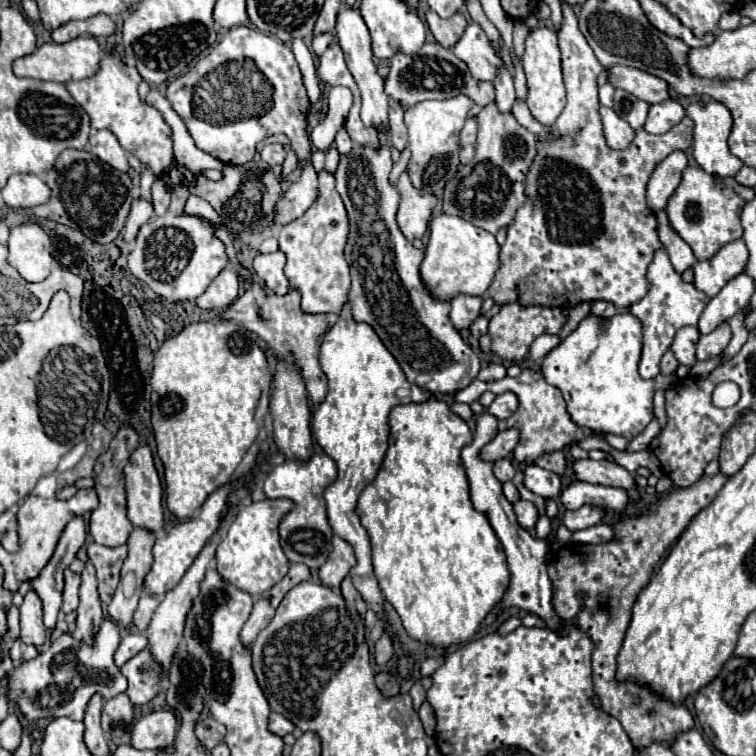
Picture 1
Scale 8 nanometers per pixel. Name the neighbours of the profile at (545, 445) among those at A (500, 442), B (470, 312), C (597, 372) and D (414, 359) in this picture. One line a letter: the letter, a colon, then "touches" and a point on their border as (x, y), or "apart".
A: touches (518, 437)
B: apart
C: touches (566, 405)
D: touches (464, 387)

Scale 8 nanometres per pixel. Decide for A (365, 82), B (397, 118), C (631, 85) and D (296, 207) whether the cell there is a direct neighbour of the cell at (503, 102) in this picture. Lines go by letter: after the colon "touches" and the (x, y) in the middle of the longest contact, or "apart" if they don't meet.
A: apart
B: apart
C: apart
D: apart

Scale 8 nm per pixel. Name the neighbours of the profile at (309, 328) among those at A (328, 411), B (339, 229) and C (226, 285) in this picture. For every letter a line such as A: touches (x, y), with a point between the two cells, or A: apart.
A: touches (319, 362)
B: touches (309, 312)
C: touches (232, 303)

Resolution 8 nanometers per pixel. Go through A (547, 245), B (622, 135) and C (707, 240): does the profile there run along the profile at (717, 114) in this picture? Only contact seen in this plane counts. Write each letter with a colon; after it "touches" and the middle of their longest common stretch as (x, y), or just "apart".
A: touches (693, 129)
B: apart
C: touches (711, 173)

